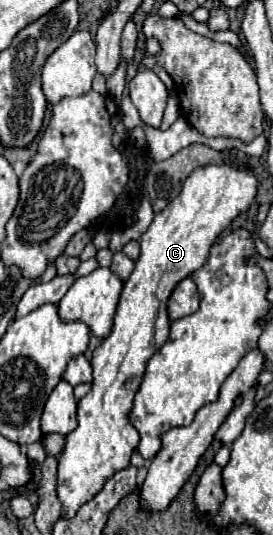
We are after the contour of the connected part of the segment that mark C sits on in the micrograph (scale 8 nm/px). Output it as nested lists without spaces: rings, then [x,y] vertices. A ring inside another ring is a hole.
[[[226,163],[226,165],[208,165],[202,169],[196,169],[184,185],[180,195],[166,205],[164,211],[154,215],[152,225],[140,239],[140,257],[136,261],[136,267],[128,281],[124,283],[124,289],[120,293],[120,303],[114,315],[114,325],[112,333],[102,339],[102,343],[94,349],[92,353],[92,369],[94,369],[94,379],[90,383],[90,391],[78,401],[78,427],[66,435],[64,449],[58,455],[58,483],[56,483],[56,495],[60,499],[62,507],[62,519],[72,519],[76,511],[88,503],[104,483],[118,471],[126,469],[130,465],[130,455],[138,447],[138,433],[128,421],[128,413],[132,409],[132,399],[134,393],[140,385],[140,377],[144,375],[144,365],[156,353],[168,339],[170,331],[170,319],[168,319],[168,299],[174,291],[174,287],[186,279],[190,273],[200,269],[208,257],[208,249],[212,243],[218,239],[218,235],[232,223],[232,219],[248,211],[250,203],[256,197],[256,177],[252,171],[240,169],[238,165]]]

